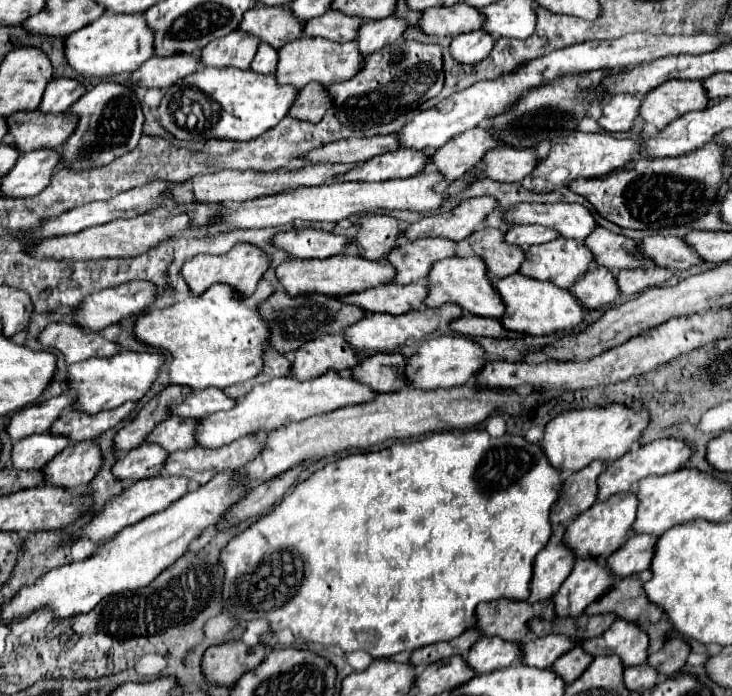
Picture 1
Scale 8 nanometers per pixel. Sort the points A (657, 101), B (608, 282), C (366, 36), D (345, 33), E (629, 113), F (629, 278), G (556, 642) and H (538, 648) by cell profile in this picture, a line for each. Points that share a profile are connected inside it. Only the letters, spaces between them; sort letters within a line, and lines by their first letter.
A
B
C
D
E
F
G H

